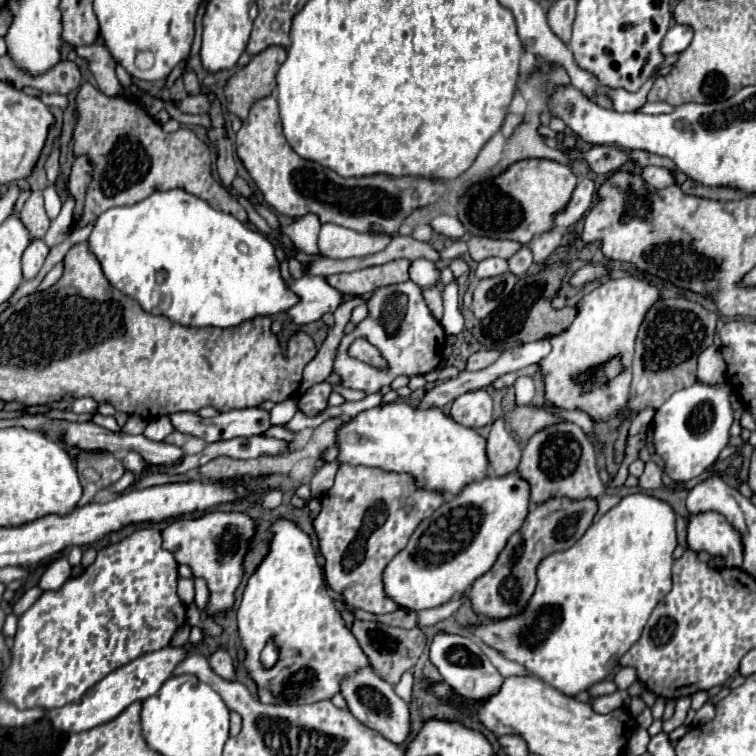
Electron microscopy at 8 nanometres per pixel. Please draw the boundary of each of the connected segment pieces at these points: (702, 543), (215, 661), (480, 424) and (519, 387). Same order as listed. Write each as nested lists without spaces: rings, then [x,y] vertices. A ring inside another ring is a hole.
[[[718,512],[690,514],[686,524],[686,542],[688,548],[696,552],[704,550],[712,556],[722,556],[728,568],[742,566],[740,534]]]
[[[224,648],[216,650],[210,656],[210,666],[218,676],[222,676],[226,680],[234,680],[234,666],[232,666],[232,658],[230,658],[228,650],[224,650]]]
[[[472,390],[452,402],[450,418],[468,428],[484,428],[492,424],[492,398],[486,390]]]
[[[522,376],[514,382],[516,388],[516,404],[528,404],[534,398],[534,380],[528,376]]]

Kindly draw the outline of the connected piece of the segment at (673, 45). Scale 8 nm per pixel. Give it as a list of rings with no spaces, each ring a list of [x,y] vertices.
[[[674,24],[662,42],[662,52],[664,56],[678,54],[684,48],[688,48],[690,42],[692,42],[692,28],[688,28],[686,24]]]

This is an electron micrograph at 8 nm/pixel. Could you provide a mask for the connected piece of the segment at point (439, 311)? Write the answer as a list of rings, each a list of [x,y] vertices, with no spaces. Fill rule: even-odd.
[[[422,288],[424,302],[428,304],[428,310],[436,320],[442,320],[444,306],[442,306],[442,290],[440,288]]]

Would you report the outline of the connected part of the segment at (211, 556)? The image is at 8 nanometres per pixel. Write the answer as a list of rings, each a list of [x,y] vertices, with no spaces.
[[[208,510],[198,518],[176,518],[162,530],[164,548],[174,554],[178,564],[188,564],[194,578],[204,578],[210,590],[208,616],[218,616],[232,610],[236,590],[244,578],[244,556],[250,550],[250,540],[256,536],[256,522],[246,512]]]

